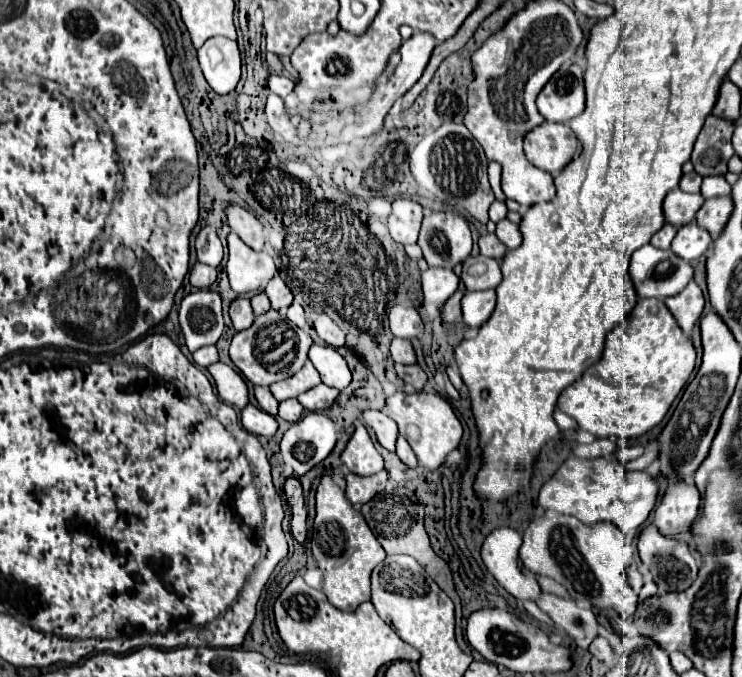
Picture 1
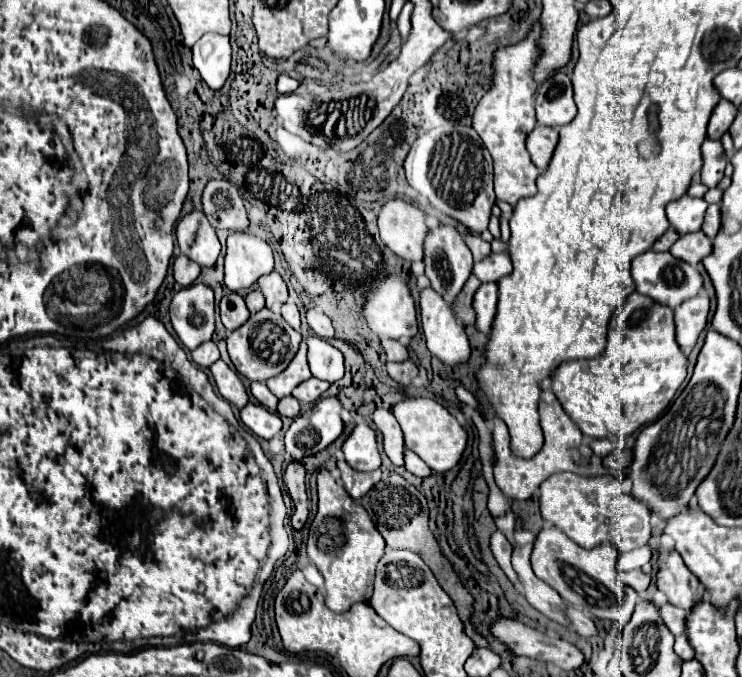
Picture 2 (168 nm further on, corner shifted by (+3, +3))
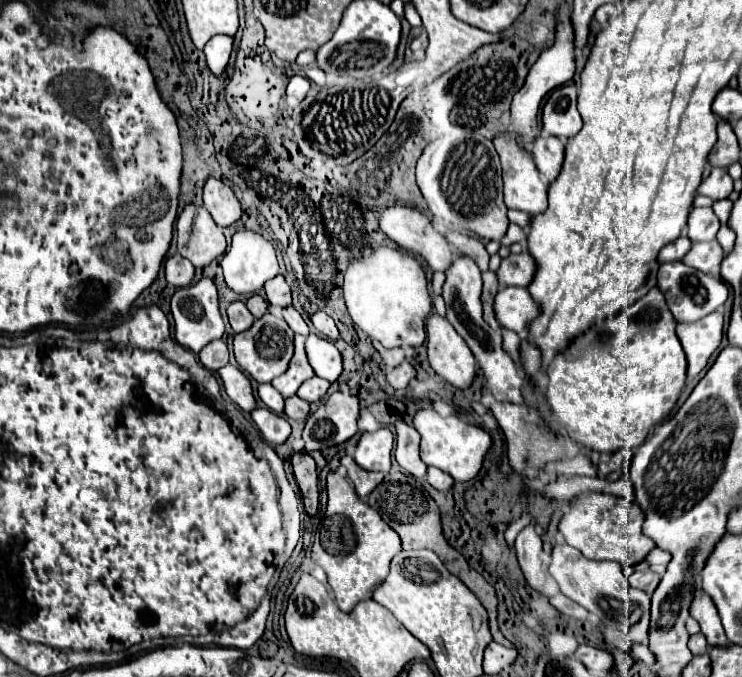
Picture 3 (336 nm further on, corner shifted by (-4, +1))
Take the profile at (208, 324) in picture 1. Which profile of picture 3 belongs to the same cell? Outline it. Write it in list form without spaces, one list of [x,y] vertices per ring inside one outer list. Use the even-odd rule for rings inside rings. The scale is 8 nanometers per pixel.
[[[203,277],[197,283],[191,283],[189,287],[179,287],[171,297],[171,315],[175,325],[175,339],[191,349],[193,353],[199,353],[209,341],[221,339],[225,331],[225,323],[219,313],[219,301],[217,301],[217,287],[211,279]]]

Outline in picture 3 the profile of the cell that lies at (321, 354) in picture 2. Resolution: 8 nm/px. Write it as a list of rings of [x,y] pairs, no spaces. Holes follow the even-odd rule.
[[[309,333],[305,341],[305,351],[307,351],[307,359],[315,375],[327,381],[337,381],[337,377],[343,371],[343,359],[341,359],[339,349],[331,341],[321,339],[315,333]]]

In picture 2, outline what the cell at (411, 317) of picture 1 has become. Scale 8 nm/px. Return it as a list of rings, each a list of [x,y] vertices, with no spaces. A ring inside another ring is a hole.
[[[388,275],[388,277],[376,281],[376,285],[372,289],[368,289],[368,293],[366,293],[366,303],[362,307],[362,315],[366,317],[370,329],[380,337],[412,339],[418,333],[414,299],[412,299],[410,289],[402,277]]]

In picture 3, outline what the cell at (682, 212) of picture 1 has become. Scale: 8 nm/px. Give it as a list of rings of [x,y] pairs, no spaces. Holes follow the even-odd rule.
[[[693,207],[689,213],[689,223],[687,223],[687,237],[693,243],[699,241],[713,241],[719,231],[719,219],[715,217],[711,207]]]

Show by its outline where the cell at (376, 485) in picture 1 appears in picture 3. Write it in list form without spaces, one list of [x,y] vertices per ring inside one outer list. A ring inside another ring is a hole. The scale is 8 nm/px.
[[[343,455],[343,457],[341,457],[341,465],[347,469],[347,475],[349,475],[349,479],[353,481],[355,491],[357,491],[359,497],[369,495],[369,493],[383,481],[383,475],[381,475],[381,473],[371,473],[371,471],[361,469],[361,467],[353,461],[353,457],[349,457],[349,455]]]

